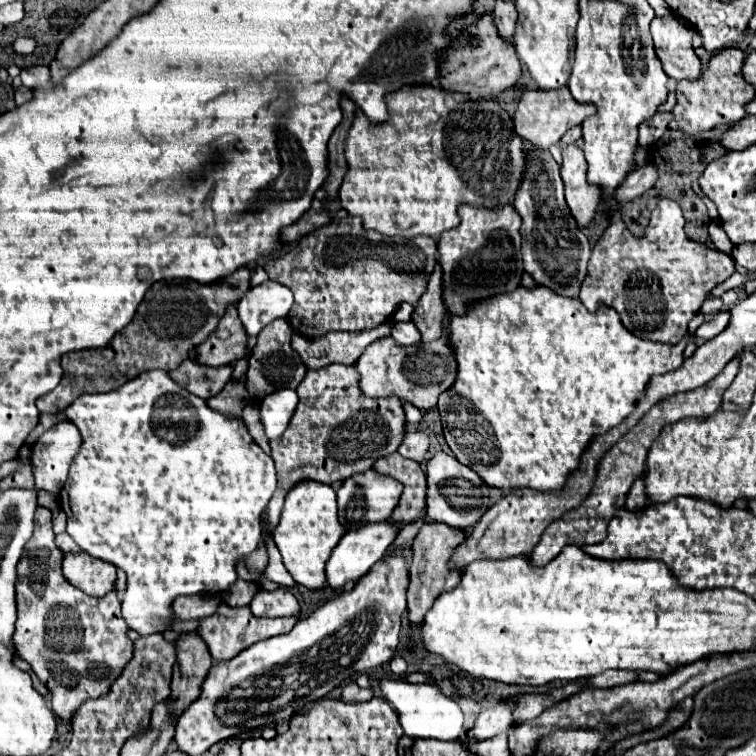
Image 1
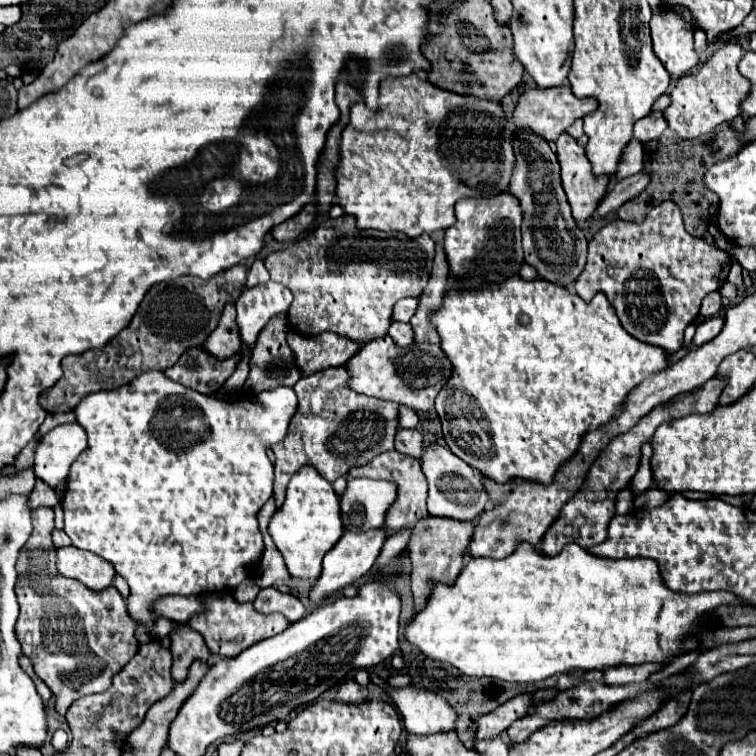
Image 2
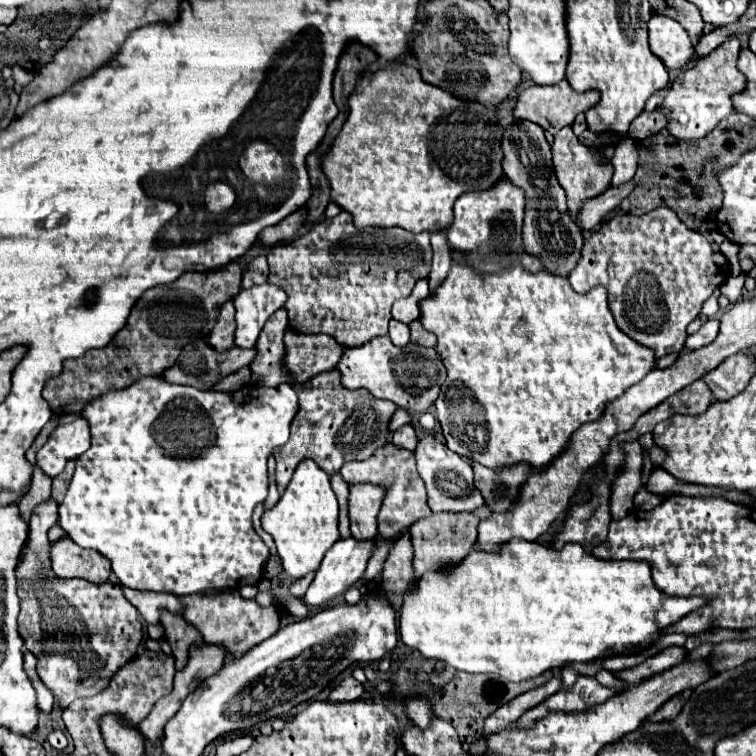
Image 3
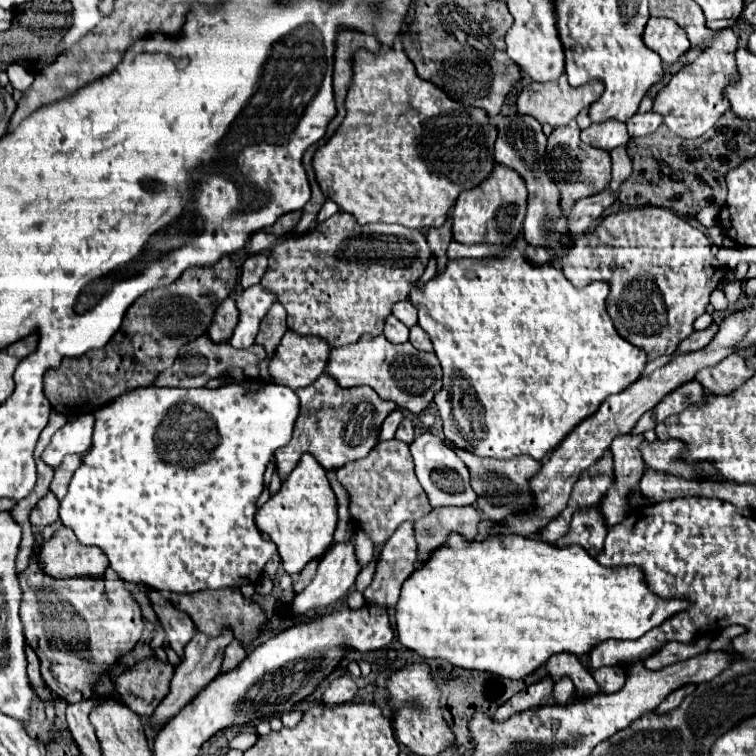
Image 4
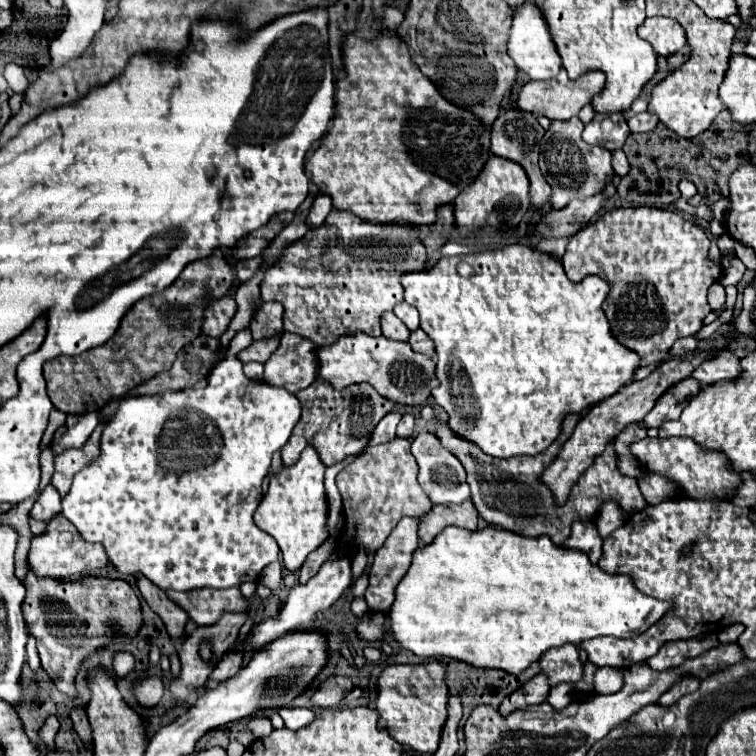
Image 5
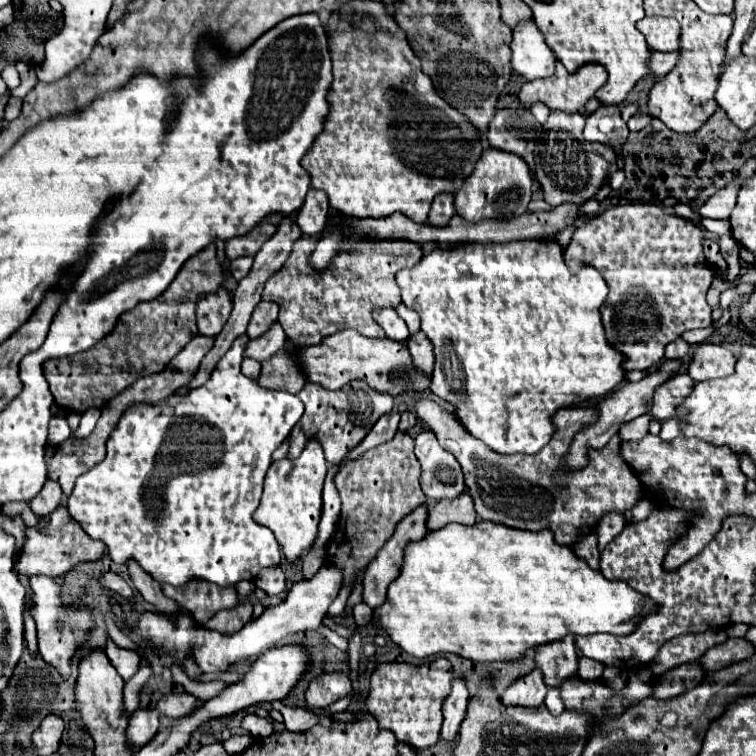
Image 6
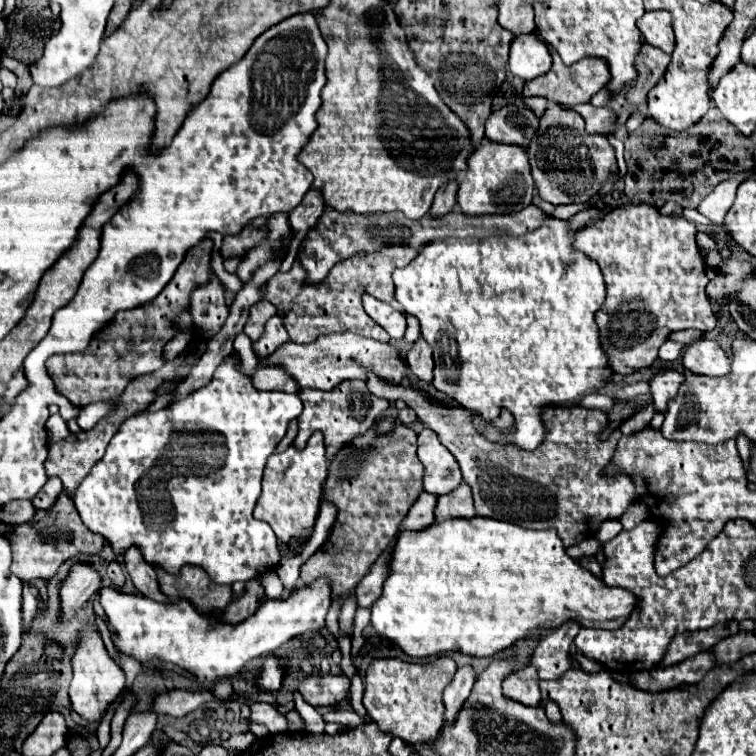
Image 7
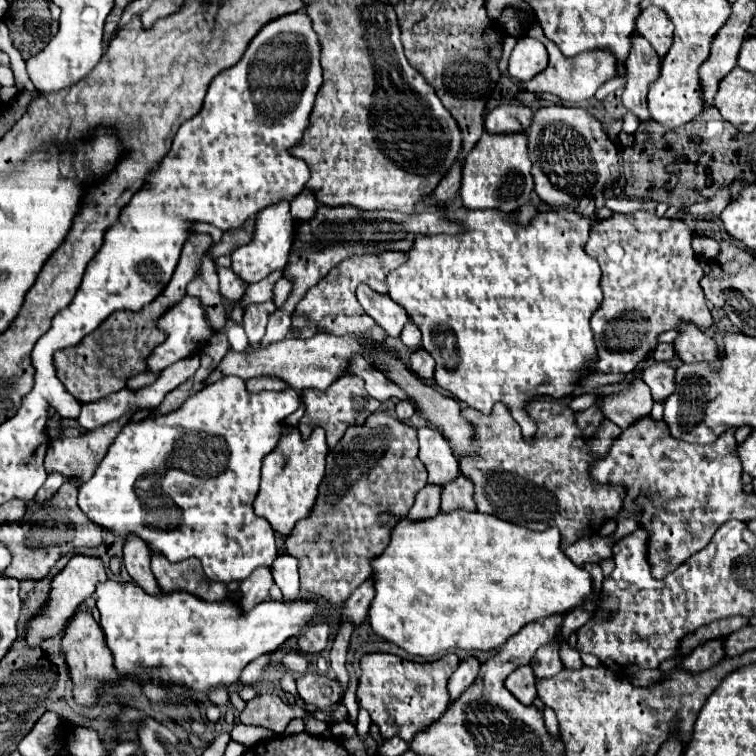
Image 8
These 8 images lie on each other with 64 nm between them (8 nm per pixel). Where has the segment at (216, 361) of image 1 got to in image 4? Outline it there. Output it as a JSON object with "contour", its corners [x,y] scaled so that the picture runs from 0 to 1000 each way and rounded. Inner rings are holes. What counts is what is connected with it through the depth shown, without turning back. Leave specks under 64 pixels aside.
{"contour":[[[299,394],[299,399],[294,399],[294,405],[288,405],[288,410],[283,415],[283,426],[278,429],[278,437],[275,437],[278,450],[280,452],[302,452],[307,447],[312,426],[315,426],[312,399],[307,394]]]}

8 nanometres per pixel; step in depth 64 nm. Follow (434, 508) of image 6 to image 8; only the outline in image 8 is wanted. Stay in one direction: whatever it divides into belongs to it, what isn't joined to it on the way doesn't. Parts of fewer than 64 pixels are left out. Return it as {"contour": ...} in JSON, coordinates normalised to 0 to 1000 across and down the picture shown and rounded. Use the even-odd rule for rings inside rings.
{"contour":[[[608,627],[606,638],[598,638],[595,643],[585,646],[582,677],[601,677],[601,675],[627,677],[630,669],[627,669],[624,656],[627,656],[627,640]]]}

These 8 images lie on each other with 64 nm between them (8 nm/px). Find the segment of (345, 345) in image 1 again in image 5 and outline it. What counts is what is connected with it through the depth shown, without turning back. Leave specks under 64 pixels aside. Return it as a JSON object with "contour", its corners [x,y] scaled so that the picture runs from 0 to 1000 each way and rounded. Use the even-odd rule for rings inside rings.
{"contour":[[[376,439],[368,463],[349,481],[349,505],[394,519],[421,500],[421,458],[394,442]]]}

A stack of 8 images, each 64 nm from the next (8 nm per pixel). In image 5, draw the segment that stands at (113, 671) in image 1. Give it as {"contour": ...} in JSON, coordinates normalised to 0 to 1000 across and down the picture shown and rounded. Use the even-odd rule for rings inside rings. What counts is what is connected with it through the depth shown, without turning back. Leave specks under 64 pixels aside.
{"contour":[[[63,640],[58,646],[58,651],[50,656],[50,661],[48,661],[48,667],[45,667],[42,677],[40,677],[40,685],[63,690],[63,688],[71,685],[71,680],[77,683],[79,675],[82,675],[82,669],[79,669],[79,653],[77,653],[77,648],[71,648],[71,643]],[[42,754],[32,765],[34,791],[29,799],[29,812],[37,825],[40,841],[48,844],[48,857],[53,862],[56,884],[63,889],[71,907],[101,926],[101,892],[111,870],[124,860],[146,854],[146,844],[177,844],[188,831],[185,794],[180,783],[164,767],[146,767],[138,762],[116,762],[111,767],[82,767],[74,783],[48,783],[45,772],[61,767],[48,762]]]}

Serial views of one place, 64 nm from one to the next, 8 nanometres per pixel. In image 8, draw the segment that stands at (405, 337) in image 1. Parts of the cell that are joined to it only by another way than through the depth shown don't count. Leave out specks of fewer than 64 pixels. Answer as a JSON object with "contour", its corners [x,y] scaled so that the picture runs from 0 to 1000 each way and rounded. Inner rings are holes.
{"contour":[[[474,378],[474,399],[484,410],[484,415],[511,437],[513,444],[529,444],[534,429],[540,426],[540,415],[516,392],[503,392],[487,378]]]}

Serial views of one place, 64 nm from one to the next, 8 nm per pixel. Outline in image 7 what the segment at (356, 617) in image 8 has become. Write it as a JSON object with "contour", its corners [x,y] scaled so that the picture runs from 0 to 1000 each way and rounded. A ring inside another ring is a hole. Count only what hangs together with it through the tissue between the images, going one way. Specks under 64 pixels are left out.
{"contour":[[[526,706],[524,712],[516,717],[516,722],[505,730],[505,735],[492,746],[489,757],[479,765],[479,770],[471,778],[471,788],[474,788],[474,802],[479,804],[489,804],[503,788],[505,788],[505,772],[513,765],[511,759],[516,759],[516,733],[524,722]]]}

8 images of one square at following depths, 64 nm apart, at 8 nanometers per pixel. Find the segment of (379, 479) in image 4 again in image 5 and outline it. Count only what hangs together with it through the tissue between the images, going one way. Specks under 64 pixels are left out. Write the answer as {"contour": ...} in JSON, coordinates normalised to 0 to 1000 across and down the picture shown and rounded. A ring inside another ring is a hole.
{"contour":[[[521,579],[511,587],[500,587],[487,593],[479,603],[463,611],[447,630],[444,643],[455,661],[455,701],[450,712],[450,722],[458,728],[471,728],[471,722],[484,722],[487,730],[500,728],[521,696],[534,683],[556,685],[569,677],[571,664],[556,646],[550,627],[553,614],[542,601],[542,582]]]}

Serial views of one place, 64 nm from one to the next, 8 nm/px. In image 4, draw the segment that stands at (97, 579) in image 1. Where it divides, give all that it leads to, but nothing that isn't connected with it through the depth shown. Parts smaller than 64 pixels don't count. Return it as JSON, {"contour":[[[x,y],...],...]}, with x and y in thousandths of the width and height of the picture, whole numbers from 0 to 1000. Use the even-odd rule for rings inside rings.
{"contour":[[[74,706],[66,717],[56,720],[50,741],[61,759],[71,765],[135,765],[143,746],[143,738],[127,722],[108,722],[106,717],[87,714],[87,709]]]}

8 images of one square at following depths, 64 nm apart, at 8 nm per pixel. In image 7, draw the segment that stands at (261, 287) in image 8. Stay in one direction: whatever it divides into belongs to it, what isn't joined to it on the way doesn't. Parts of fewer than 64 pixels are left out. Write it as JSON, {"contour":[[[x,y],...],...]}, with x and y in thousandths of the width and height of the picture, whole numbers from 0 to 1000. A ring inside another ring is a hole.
{"contour":[[[410,249],[405,254],[402,265],[397,267],[397,272],[392,272],[384,280],[384,299],[389,304],[390,313],[386,316],[381,336],[372,349],[370,360],[384,357],[390,345],[399,315],[421,296],[421,291],[423,291],[429,278],[431,278],[431,270],[429,270],[426,254],[421,254],[418,249]]]}

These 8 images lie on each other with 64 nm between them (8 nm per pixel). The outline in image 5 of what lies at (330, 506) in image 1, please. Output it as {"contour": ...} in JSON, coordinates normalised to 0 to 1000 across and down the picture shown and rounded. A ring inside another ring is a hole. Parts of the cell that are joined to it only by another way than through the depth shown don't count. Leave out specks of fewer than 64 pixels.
{"contour":[[[407,590],[389,616],[373,619],[368,630],[357,632],[354,653],[336,677],[336,690],[341,693],[341,698],[347,698],[368,717],[376,751],[384,757],[397,754],[405,735],[418,725],[423,725],[429,714],[437,709],[429,622],[431,619],[426,616],[426,608],[421,606],[418,595]]]}

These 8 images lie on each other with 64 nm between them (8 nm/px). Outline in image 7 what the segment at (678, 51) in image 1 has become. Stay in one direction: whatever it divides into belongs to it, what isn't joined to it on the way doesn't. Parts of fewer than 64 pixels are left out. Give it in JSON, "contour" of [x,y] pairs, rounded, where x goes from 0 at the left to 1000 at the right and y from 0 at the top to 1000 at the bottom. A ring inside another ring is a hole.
{"contour":[[[854,16],[844,26],[844,37],[852,45],[852,56],[860,61],[873,63],[881,71],[889,71],[892,66],[892,37],[889,37],[889,21],[881,16]]]}

